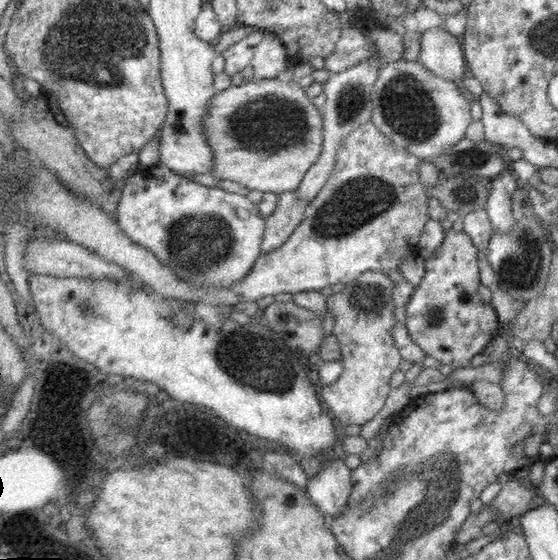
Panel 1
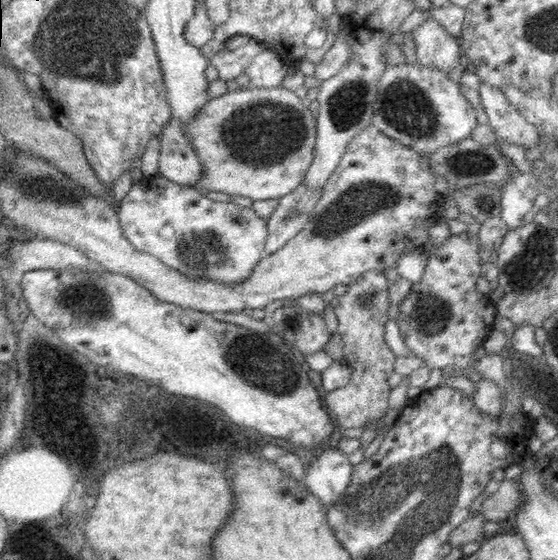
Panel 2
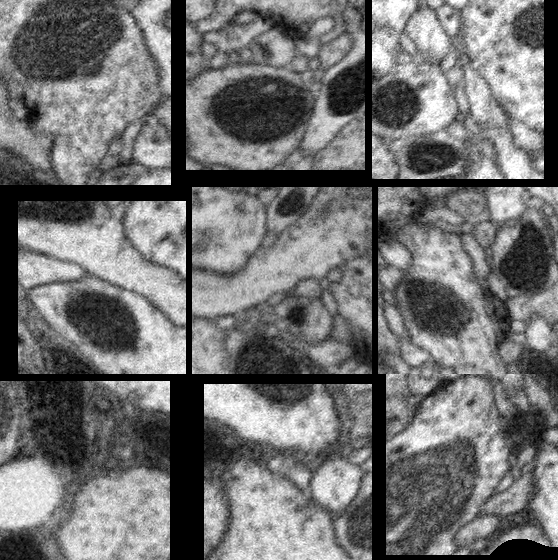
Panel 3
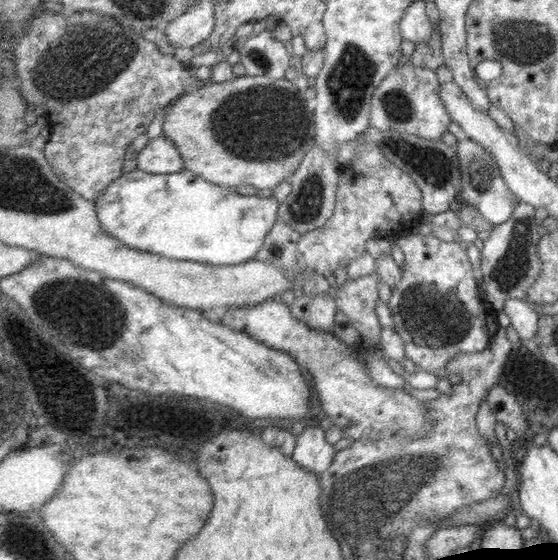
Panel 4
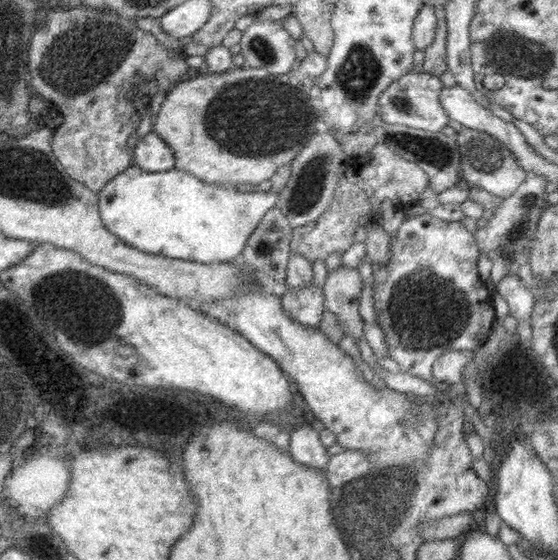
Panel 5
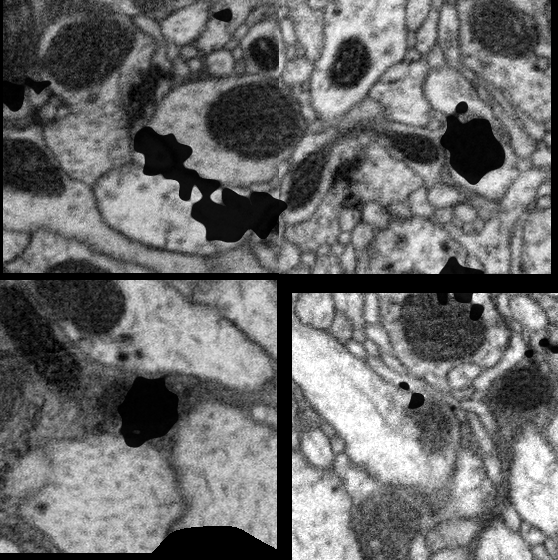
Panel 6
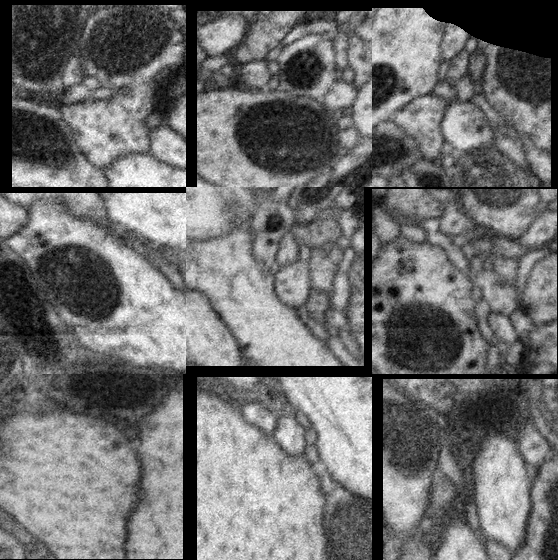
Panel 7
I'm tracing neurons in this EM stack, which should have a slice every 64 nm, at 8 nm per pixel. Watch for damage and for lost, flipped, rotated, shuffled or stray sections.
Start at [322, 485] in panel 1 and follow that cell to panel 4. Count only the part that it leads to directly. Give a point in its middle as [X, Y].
[313, 450]

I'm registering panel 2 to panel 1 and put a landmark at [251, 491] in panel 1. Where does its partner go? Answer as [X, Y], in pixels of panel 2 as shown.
[245, 487]

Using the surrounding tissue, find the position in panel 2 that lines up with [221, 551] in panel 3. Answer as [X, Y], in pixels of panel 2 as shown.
[215, 533]

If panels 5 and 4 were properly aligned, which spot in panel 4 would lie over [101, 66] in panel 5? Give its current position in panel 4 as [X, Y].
[96, 76]

